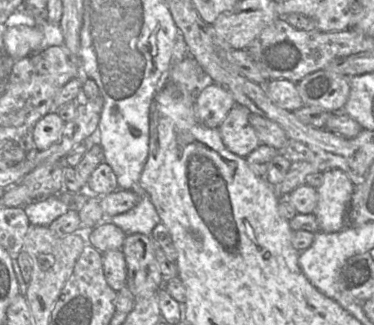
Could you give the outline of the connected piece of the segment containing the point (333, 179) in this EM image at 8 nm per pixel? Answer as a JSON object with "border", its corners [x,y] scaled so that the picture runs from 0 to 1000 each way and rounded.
{"border":[[[909,520],[864,532],[864,563],[848,578],[850,625],[840,649],[856,714],[906,714],[928,698],[928,652],[949,569]]]}

